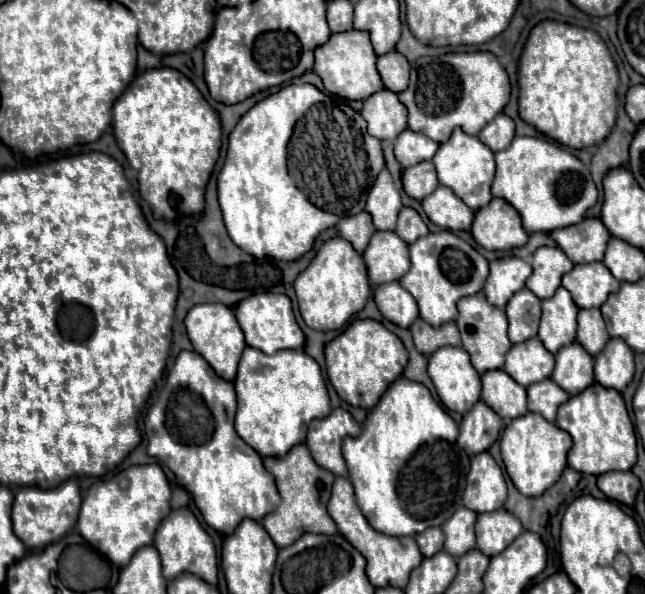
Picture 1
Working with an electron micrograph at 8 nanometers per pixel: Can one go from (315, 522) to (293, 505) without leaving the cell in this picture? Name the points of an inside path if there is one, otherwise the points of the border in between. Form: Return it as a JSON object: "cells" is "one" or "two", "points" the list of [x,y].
{"cells":"one","points":[[306,505]]}

